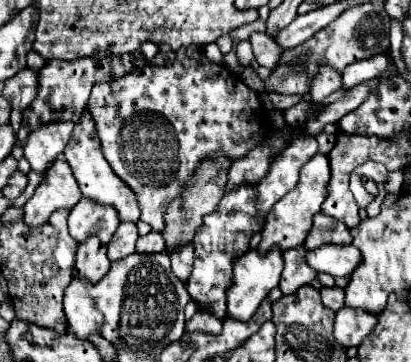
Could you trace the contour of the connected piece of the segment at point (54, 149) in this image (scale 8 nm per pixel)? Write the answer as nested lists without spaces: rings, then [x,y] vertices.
[[[53,121],[31,131],[27,143],[23,145],[23,153],[25,159],[31,163],[31,169],[43,173],[63,153],[71,131],[71,121]]]

